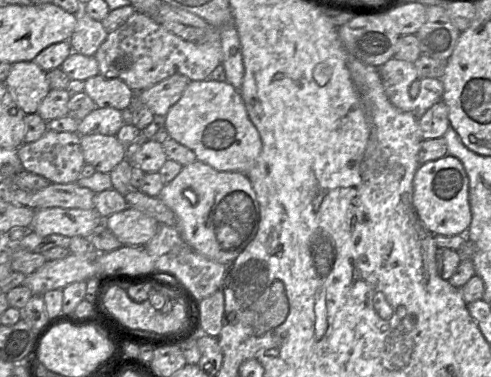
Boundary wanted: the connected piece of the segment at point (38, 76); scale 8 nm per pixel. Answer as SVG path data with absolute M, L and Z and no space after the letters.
M33 61L12 64L5 84L26 115L37 113L40 103L51 90L47 72Z

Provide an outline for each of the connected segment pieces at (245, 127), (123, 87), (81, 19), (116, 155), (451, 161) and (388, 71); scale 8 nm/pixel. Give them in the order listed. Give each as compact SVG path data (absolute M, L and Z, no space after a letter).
M190 81L181 98L166 114L165 128L172 139L191 149L197 160L219 171L247 174L262 151L261 136L248 115L244 100L239 90L228 81Z
M98 74L84 81L84 92L98 108L115 108L120 111L130 107L135 91L120 78Z
M84 12L77 15L77 24L69 39L73 52L93 56L100 45L105 41L108 31L101 21L91 18Z
M88 134L81 136L84 161L97 172L110 173L126 159L126 145L116 135Z
M449 154L419 165L413 178L413 206L419 219L432 235L464 235L471 223L469 179L454 156Z
M392 57L379 68L379 73L390 102L416 118L442 101L442 80L421 76L414 63Z

